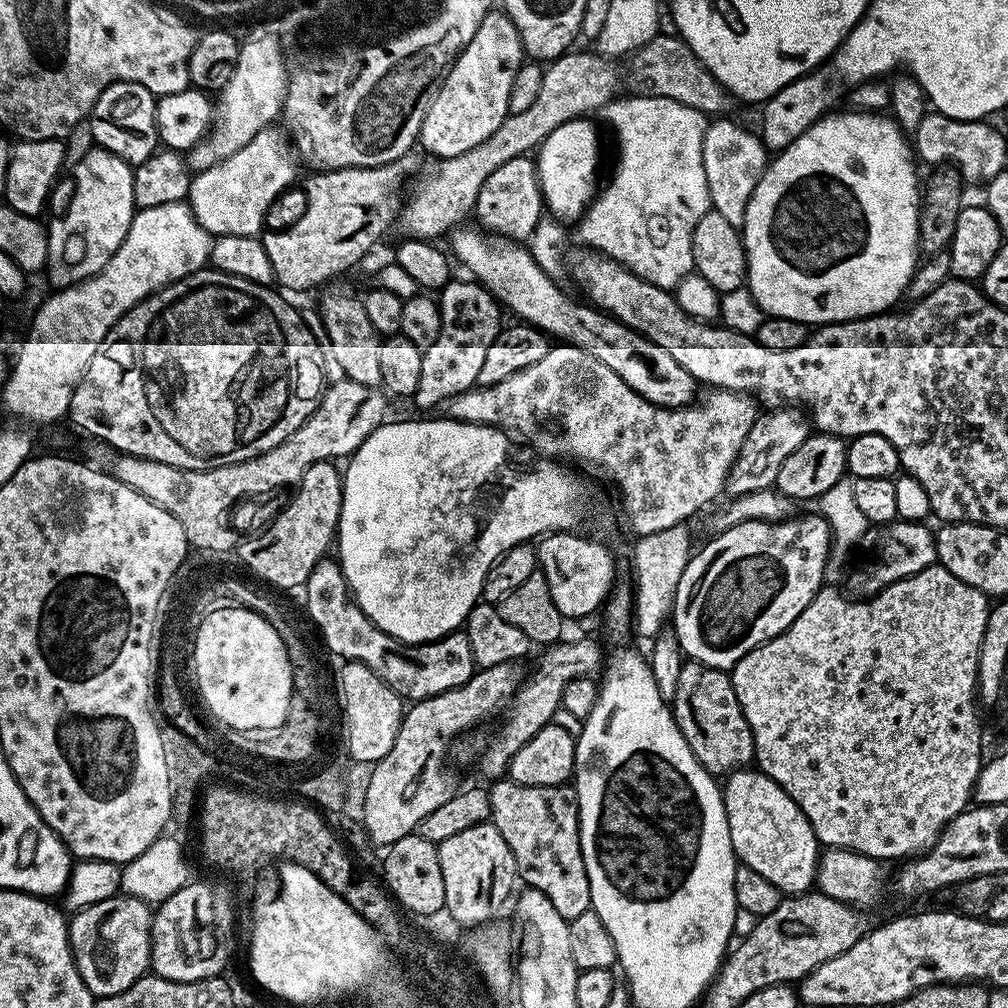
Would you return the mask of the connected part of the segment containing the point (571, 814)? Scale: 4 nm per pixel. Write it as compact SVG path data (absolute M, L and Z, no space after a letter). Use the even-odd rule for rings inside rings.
M500 778L491 785L491 823L506 838L510 854L514 854L517 877L527 887L550 898L554 910L572 921L591 909L590 878L586 878L586 862L580 845L580 807L572 786L522 786Z

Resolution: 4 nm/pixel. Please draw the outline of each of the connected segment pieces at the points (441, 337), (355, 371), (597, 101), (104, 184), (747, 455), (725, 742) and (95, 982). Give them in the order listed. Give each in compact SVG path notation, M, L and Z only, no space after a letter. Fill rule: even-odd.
M453 279L438 292L440 306L440 333L434 342L423 349L422 374L414 403L420 408L447 405L450 398L477 387L478 370L490 350L490 342L500 333L501 305L475 279Z
M325 287L319 293L321 294L320 304L318 303L319 327L324 330L323 335L333 348L345 377L354 382L362 382L362 386L380 388L382 373L380 373L378 346L382 337L374 330L374 326L370 326L370 318L366 318L363 299L359 295L356 297L348 288L332 287Z
M576 51L565 52L544 68L542 90L537 100L527 110L522 110L522 114L509 114L502 126L498 126L498 130L494 130L494 134L490 134L486 142L478 142L474 150L441 159L433 163L436 165L429 172L421 171L415 177L416 185L413 186L408 201L405 204L403 201L398 212L398 226L400 224L405 237L432 240L436 236L443 237L449 233L467 217L464 216L467 212L469 215L475 209L476 199L486 178L490 178L490 174L494 174L498 166L510 162L510 158L527 156L533 150L539 149L540 143L555 128L562 126L567 120L583 117L594 108L603 109L621 91L620 68L616 62L595 51Z
M99 146L89 148L86 155L79 157L75 162L76 169L73 170L72 176L76 179L76 185L72 188L72 197L69 198L64 213L54 217L50 222L47 221L46 224L48 229L46 273L48 272L49 282L53 284L51 287L56 290L71 288L74 284L81 284L83 280L98 275L106 266L106 262L110 262L118 246L122 246L132 225L132 217L138 211L134 202L133 165Z
M785 406L757 415L755 422L750 426L750 434L746 434L746 442L742 442L736 460L728 471L728 480L724 483L723 491L729 497L735 498L775 485L779 466L797 450L798 446L802 446L810 435L809 421L796 412L799 411L795 407Z
M685 659L678 677L677 692L670 700L676 725L686 738L694 758L713 774L739 772L753 763L756 747L750 726L742 714L731 675L725 669L711 668L697 660Z
M117 894L106 902L94 902L68 920L68 941L82 982L93 997L122 994L149 971L152 963L153 909L144 900Z

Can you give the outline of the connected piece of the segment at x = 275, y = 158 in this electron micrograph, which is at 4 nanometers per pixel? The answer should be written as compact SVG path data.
M276 126L263 128L238 154L193 175L186 203L198 226L209 229L213 237L261 235L268 207L296 176L297 157L281 132Z

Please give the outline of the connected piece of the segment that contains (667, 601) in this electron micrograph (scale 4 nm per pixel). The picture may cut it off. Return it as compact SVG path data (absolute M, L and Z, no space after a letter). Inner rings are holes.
M681 522L661 532L639 537L632 548L632 572L636 575L633 597L632 628L647 640L653 639L661 630L676 600L676 587L684 568L693 555L687 523Z

